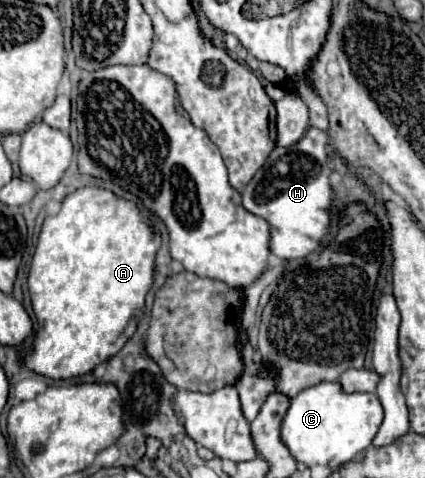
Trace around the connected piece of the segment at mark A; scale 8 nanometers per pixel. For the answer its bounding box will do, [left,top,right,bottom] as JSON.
[22,186,160,380]

